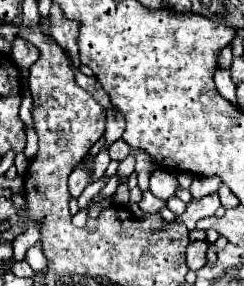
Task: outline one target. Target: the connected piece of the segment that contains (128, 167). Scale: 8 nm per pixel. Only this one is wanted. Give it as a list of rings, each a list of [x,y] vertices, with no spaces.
[[[130,153],[124,161],[120,161],[120,165],[118,165],[118,177],[120,177],[120,179],[122,179],[122,177],[128,177],[128,175],[134,171],[134,165],[136,165],[136,155]]]

